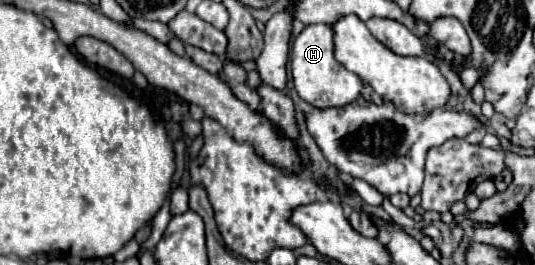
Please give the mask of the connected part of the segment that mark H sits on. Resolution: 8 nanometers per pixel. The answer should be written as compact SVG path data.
M310 24L296 36L292 44L292 78L298 96L318 110L344 108L362 96L362 80L334 58L334 28L330 24Z

